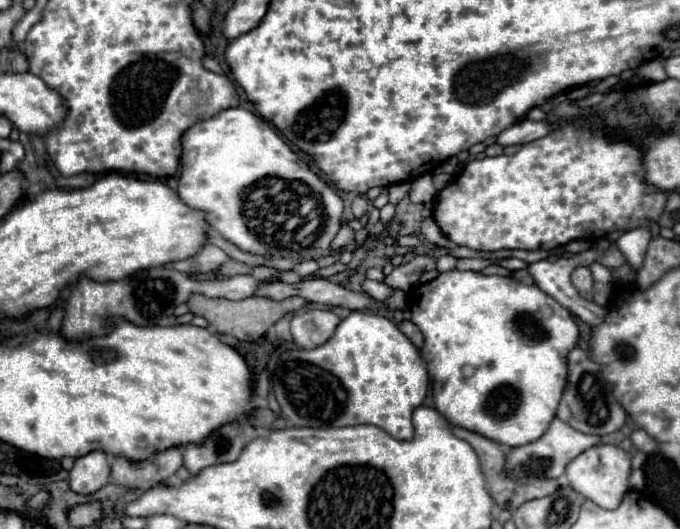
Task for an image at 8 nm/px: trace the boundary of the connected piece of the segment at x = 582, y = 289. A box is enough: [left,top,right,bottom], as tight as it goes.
[572,266,594,296]

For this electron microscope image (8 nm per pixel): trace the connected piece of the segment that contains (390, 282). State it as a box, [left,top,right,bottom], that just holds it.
[382,254,436,292]

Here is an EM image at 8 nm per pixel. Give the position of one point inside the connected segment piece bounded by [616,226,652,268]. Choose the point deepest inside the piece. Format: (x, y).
(633, 244)

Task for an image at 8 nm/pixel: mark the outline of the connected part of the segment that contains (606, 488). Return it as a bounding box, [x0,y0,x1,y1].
[566,444,632,510]

